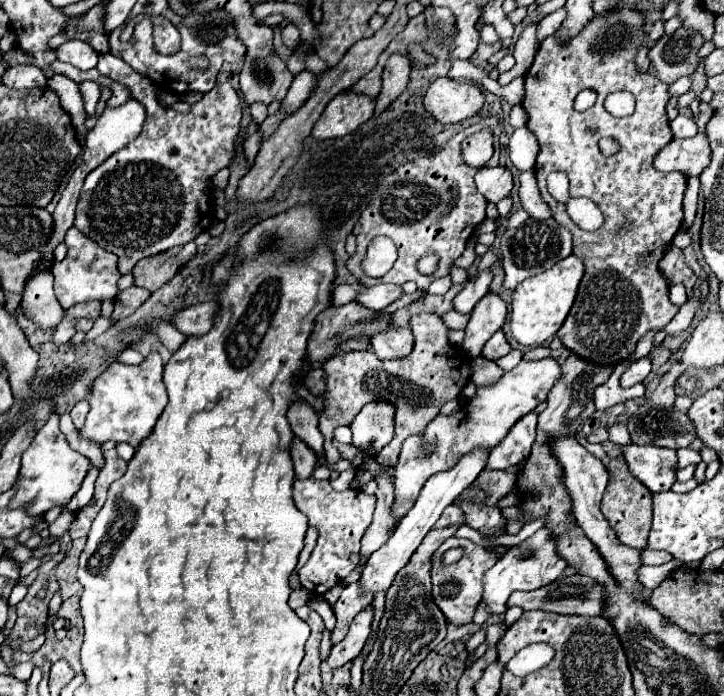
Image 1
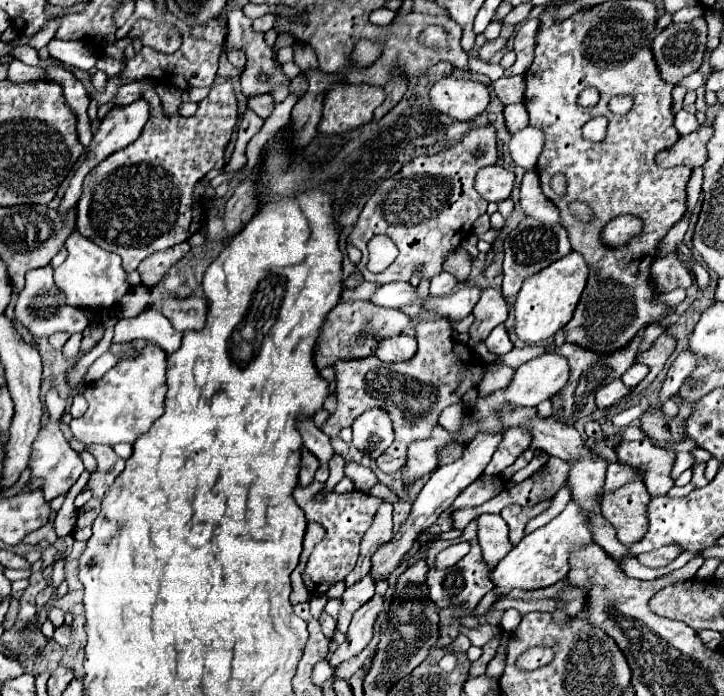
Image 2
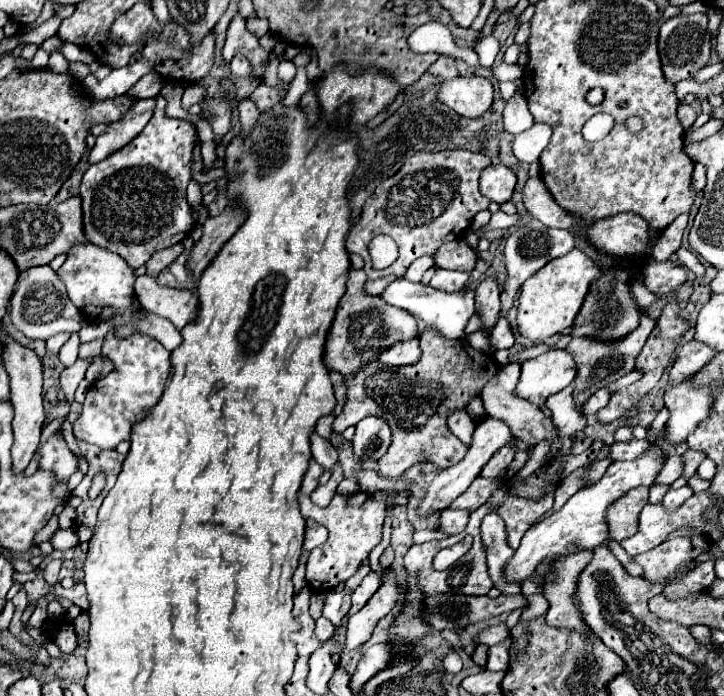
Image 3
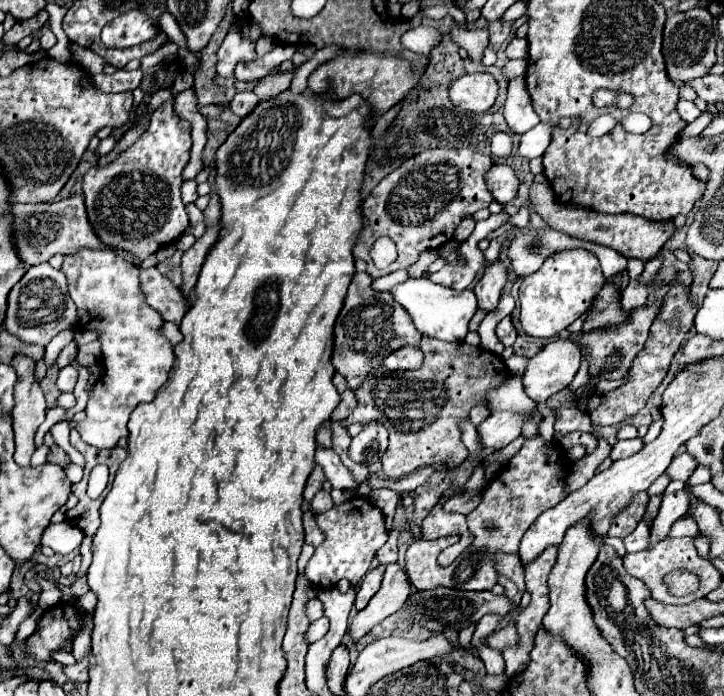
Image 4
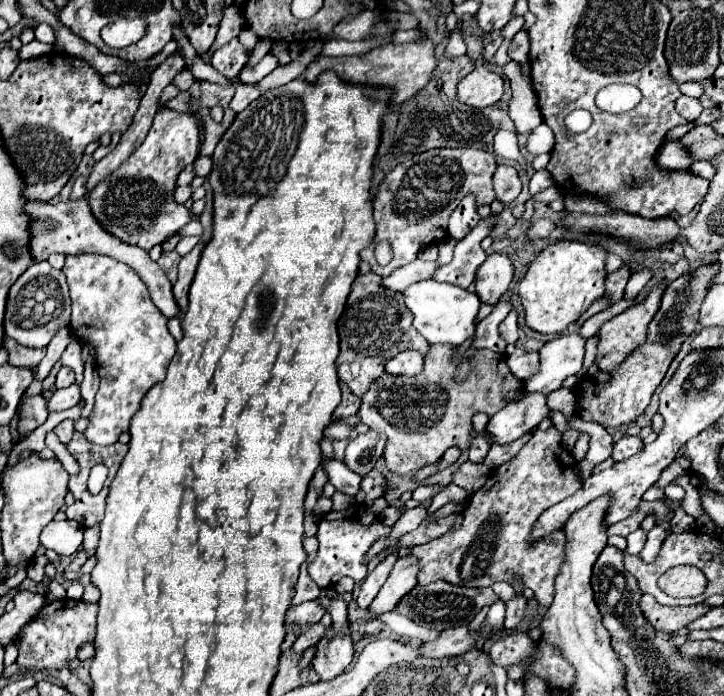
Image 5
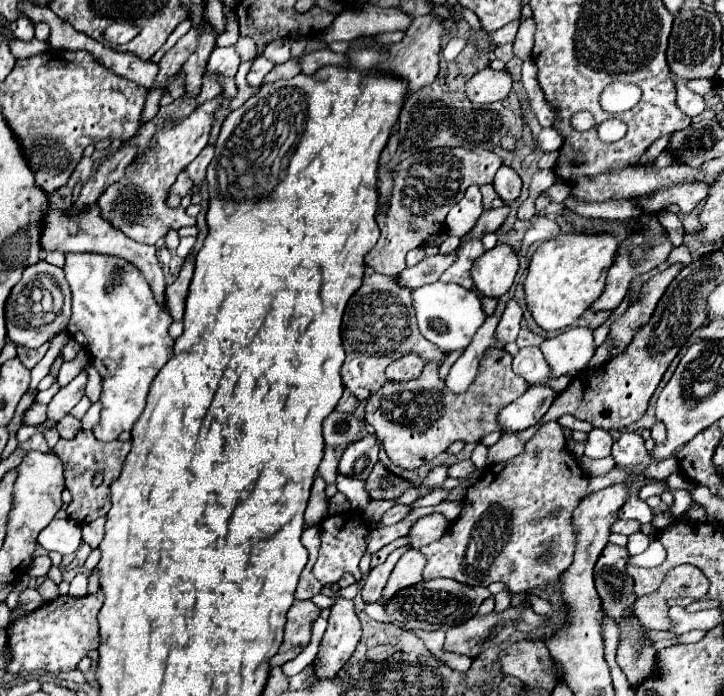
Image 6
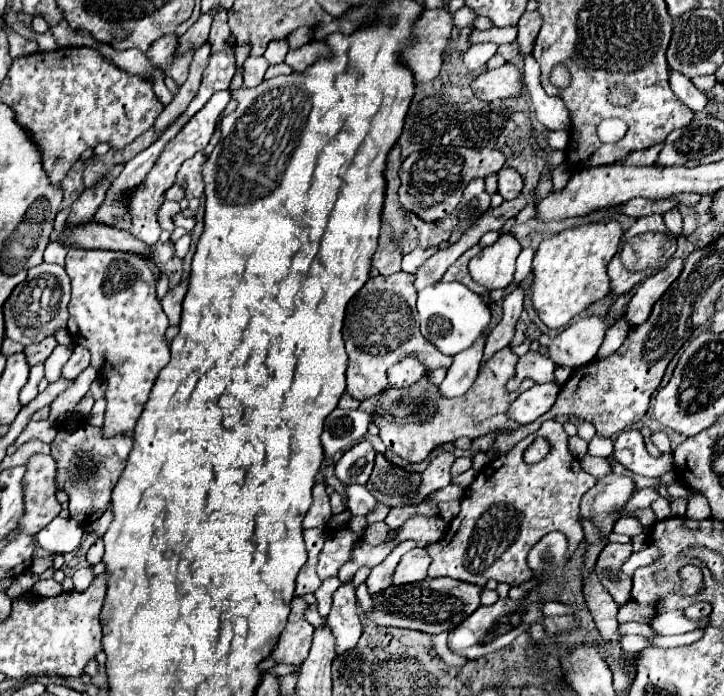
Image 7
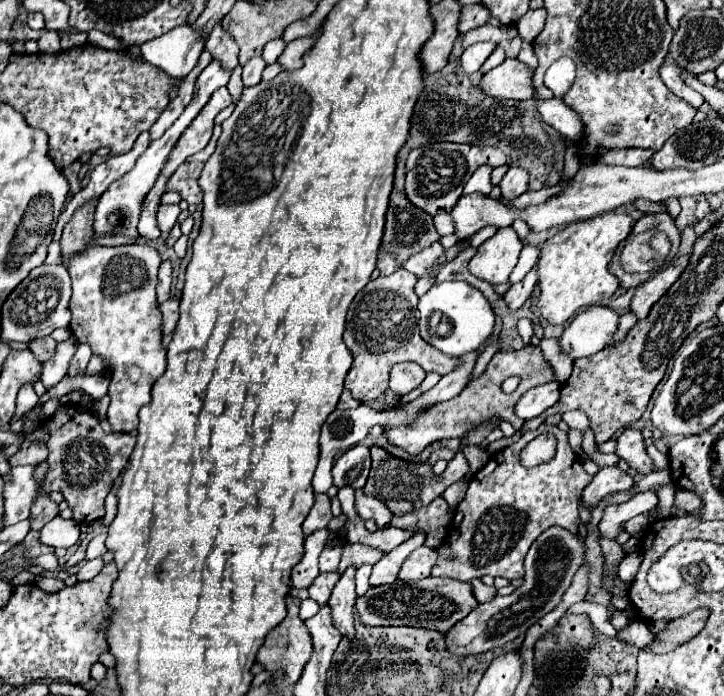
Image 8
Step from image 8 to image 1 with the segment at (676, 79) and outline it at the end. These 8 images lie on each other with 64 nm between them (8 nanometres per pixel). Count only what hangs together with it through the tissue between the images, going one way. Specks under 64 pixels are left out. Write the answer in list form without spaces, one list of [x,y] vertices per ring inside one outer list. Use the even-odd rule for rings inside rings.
[[[678,114],[670,122],[670,128],[672,128],[672,132],[674,132],[676,138],[688,138],[688,136],[694,136],[698,132],[694,118],[692,116],[684,116],[684,114]]]

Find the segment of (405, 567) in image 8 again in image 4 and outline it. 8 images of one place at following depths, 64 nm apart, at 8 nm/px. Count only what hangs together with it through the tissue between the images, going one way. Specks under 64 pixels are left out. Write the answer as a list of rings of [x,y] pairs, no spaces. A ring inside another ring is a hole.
[[[398,562],[388,564],[384,580],[382,580],[382,588],[374,594],[374,598],[368,602],[368,606],[364,610],[360,610],[358,616],[352,620],[350,638],[352,640],[362,638],[372,626],[382,622],[390,614],[398,612],[404,606],[406,598],[410,596],[410,590],[412,590],[412,584],[408,580],[408,574],[404,572],[404,568]]]

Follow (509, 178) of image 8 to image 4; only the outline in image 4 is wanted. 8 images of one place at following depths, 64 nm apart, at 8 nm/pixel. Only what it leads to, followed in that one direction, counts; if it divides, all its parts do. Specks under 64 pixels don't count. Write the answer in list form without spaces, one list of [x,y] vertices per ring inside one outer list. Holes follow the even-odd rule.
[[[494,164],[488,170],[486,182],[488,182],[488,188],[490,188],[494,200],[500,202],[500,204],[512,202],[518,194],[518,184],[520,182],[518,182],[514,170],[508,164]]]

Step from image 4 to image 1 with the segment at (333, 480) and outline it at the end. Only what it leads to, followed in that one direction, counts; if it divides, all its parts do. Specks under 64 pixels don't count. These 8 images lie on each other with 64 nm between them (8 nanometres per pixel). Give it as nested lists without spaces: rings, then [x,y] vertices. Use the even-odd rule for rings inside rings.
[[[296,402],[288,410],[288,422],[294,434],[316,454],[324,454],[324,436],[318,430],[318,416],[310,404]]]

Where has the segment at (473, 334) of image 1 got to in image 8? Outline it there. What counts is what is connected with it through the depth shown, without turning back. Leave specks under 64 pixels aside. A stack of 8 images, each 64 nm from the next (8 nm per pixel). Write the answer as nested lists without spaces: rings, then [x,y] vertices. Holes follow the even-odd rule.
[[[498,228],[492,238],[480,244],[476,256],[470,260],[470,272],[490,284],[508,282],[520,250],[522,242],[512,228]]]

